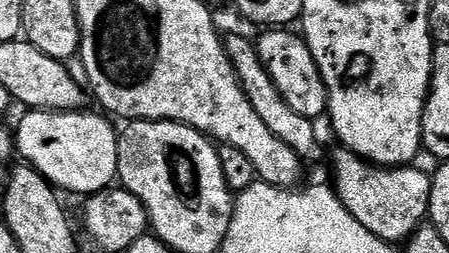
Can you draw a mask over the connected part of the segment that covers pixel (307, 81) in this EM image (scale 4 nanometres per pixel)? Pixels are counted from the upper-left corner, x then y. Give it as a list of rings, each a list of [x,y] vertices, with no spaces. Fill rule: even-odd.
[[[283,27],[260,32],[263,34],[260,35],[259,41],[257,40],[259,64],[267,72],[275,90],[279,92],[279,96],[290,109],[303,117],[318,119],[320,116],[322,118],[327,112],[327,88],[319,77],[319,68],[302,36],[298,32],[287,32],[291,31]]]

